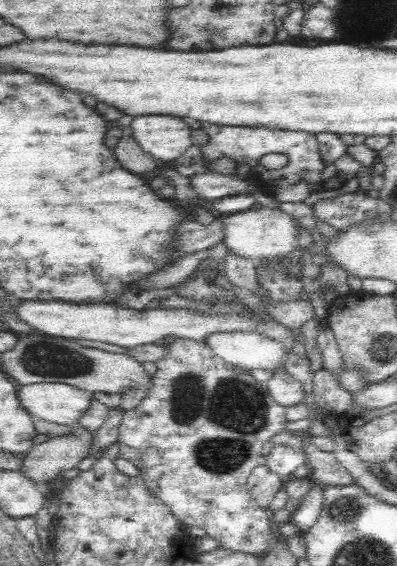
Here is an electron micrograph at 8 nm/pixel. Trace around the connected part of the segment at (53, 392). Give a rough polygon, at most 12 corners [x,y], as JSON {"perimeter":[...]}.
{"perimeter":[[63,383],[17,387],[35,420],[80,425],[93,394]]}

